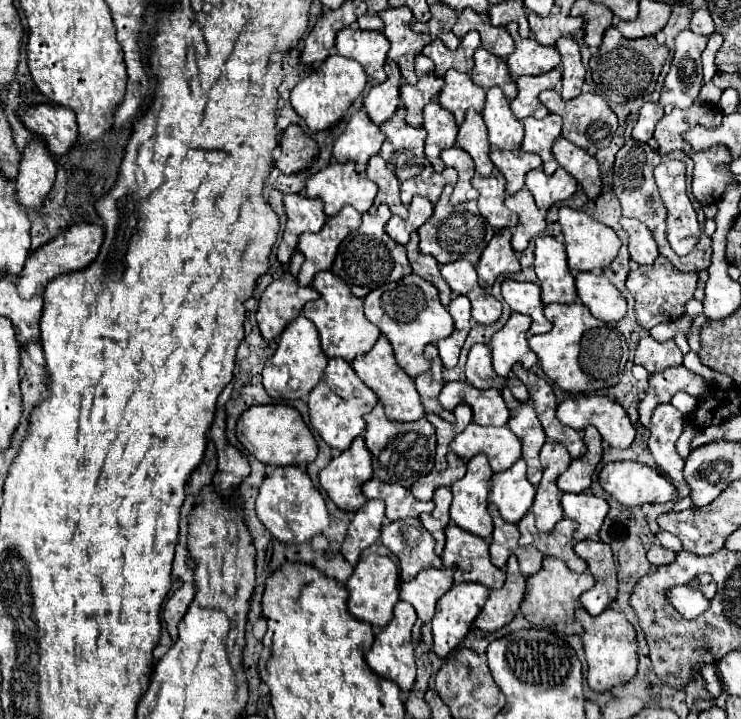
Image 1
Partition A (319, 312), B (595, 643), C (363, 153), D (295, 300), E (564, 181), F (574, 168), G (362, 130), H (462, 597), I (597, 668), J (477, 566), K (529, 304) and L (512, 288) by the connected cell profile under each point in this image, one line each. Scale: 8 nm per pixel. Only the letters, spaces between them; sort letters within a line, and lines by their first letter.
A
B I
C G
D
E
F
H
J
K L

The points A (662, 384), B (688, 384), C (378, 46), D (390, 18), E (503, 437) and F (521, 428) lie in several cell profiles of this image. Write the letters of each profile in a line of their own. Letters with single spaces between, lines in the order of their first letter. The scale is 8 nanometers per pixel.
A B
C
D
E
F

